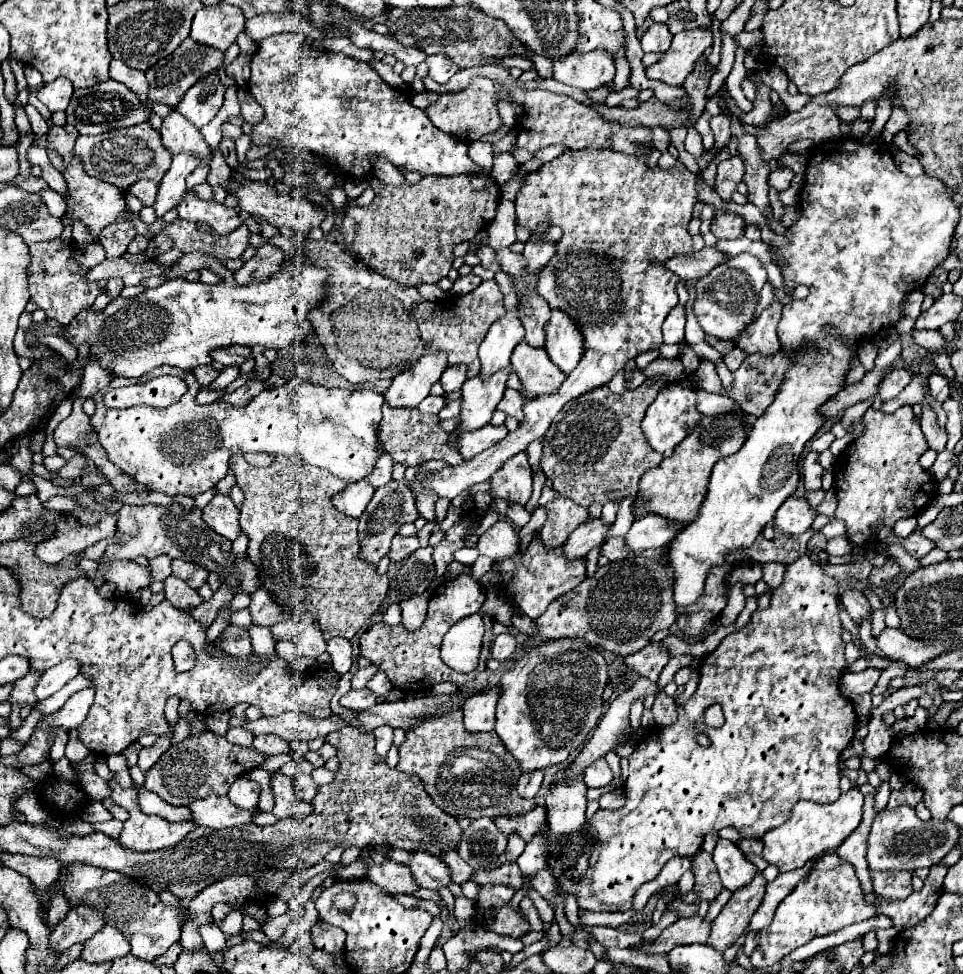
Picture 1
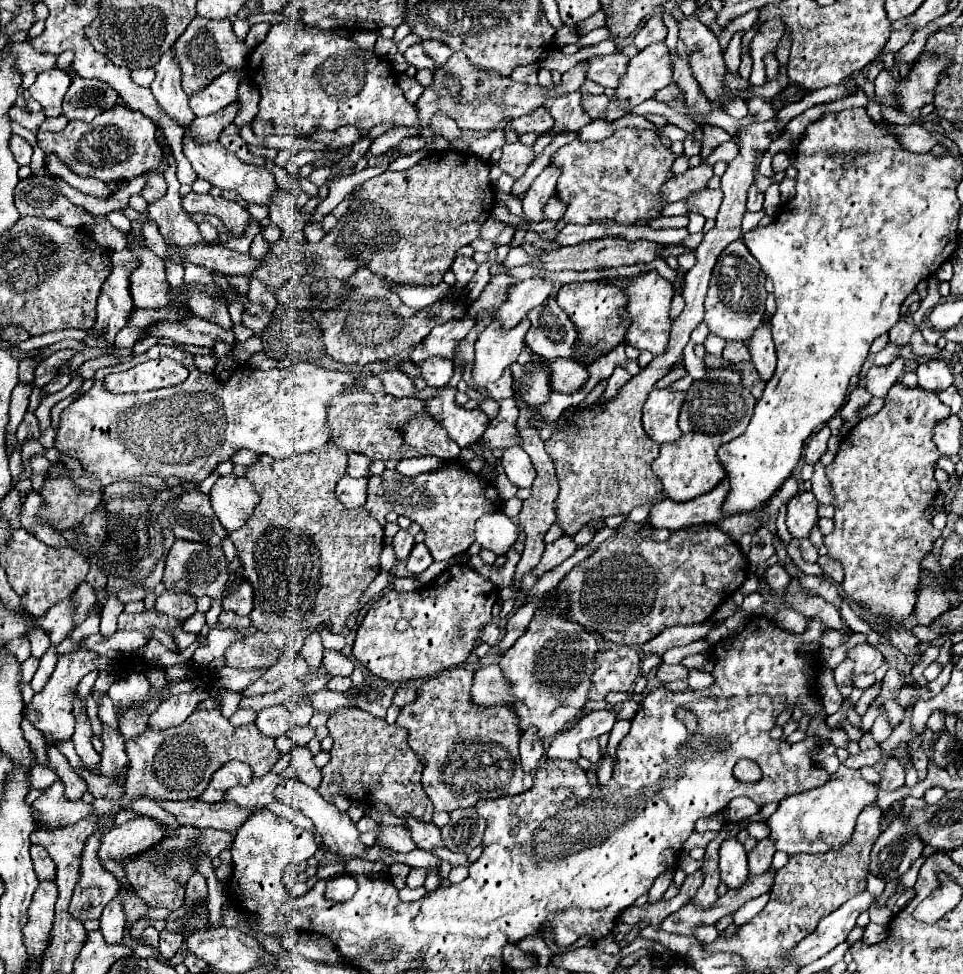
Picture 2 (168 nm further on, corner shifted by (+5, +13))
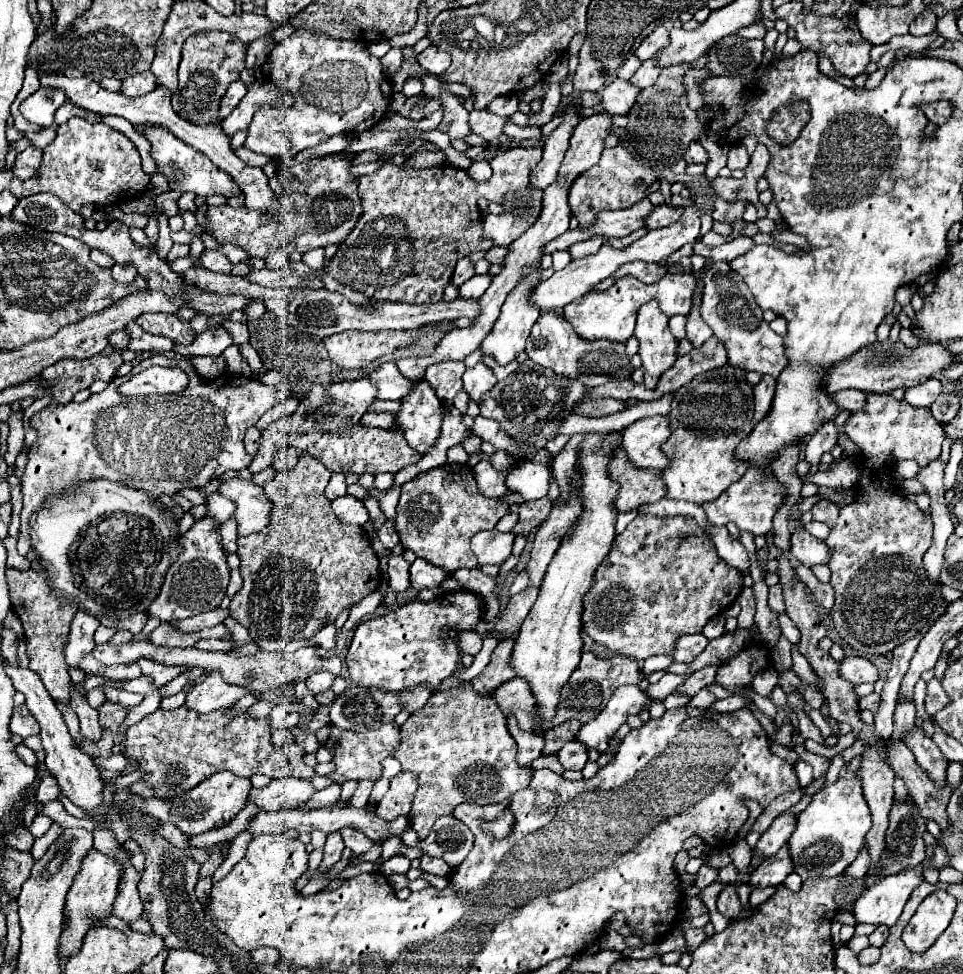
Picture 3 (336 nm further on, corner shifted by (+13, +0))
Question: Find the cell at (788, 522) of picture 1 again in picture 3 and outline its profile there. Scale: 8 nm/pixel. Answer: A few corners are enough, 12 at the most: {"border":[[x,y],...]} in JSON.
{"border":[[803,528],[791,536],[791,552],[807,568],[827,564],[831,550]]}

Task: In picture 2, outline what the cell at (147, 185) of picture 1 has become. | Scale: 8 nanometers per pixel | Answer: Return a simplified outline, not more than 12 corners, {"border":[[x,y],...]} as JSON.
{"border":[[145,175],[141,195],[147,203],[157,201],[167,191],[163,175]]}

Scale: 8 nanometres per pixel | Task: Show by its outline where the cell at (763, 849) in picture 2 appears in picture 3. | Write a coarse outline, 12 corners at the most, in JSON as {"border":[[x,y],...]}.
{"border":[[779,814],[761,836],[757,850],[767,858],[791,838],[797,822]]}

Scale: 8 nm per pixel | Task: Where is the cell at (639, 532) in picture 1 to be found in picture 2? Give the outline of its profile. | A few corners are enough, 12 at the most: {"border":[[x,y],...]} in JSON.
{"border":[[723,479],[695,501],[651,505],[653,529],[683,529],[723,519]]}

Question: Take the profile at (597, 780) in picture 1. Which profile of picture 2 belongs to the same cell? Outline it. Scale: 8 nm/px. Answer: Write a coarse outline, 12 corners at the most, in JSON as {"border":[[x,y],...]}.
{"border":[[597,739],[583,741],[581,757],[597,763],[601,759],[601,747]]}

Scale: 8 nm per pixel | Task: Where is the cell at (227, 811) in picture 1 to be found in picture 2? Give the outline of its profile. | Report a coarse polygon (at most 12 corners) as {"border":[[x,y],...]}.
{"border":[[277,773],[255,777],[251,785],[231,787],[223,801],[259,809],[273,801]]}

